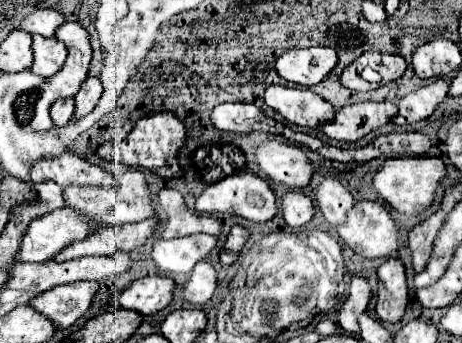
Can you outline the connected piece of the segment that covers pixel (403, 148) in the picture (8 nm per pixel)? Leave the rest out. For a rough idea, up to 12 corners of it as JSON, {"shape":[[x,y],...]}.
{"shape":[[391,133],[361,149],[361,163],[383,153],[425,155],[423,133]]}

